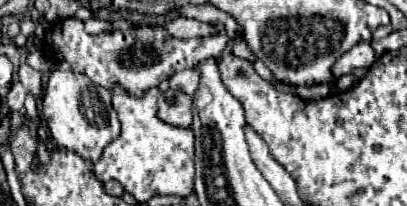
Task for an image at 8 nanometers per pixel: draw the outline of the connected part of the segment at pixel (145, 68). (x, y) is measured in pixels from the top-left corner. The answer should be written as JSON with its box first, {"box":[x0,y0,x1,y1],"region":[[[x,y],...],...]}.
{"box":[48,18,227,98],"region":[[[65,18],[57,20],[51,30],[52,44],[48,50],[53,50],[52,55],[59,62],[71,64],[75,74],[85,74],[91,82],[111,90],[113,86],[121,86],[127,94],[139,98],[149,88],[159,86],[159,82],[169,80],[173,72],[195,68],[199,60],[207,56],[221,56],[223,48],[227,46],[227,34],[219,28],[219,36],[209,38],[189,38],[179,40],[173,38],[165,26],[137,26],[127,32],[113,30],[103,34],[87,34],[85,26],[79,18]]]}

